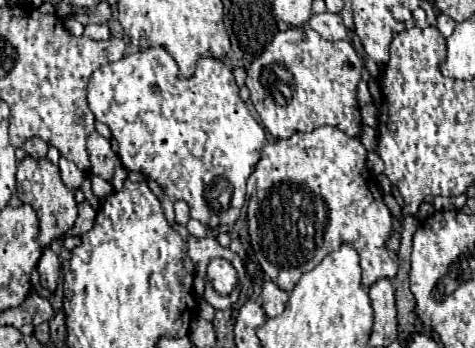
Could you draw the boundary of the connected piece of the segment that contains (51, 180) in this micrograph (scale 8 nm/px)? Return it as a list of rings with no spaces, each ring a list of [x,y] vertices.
[[[26,155],[18,163],[18,173],[16,173],[16,191],[18,199],[22,203],[28,203],[38,219],[40,219],[40,247],[42,251],[50,247],[54,241],[58,241],[64,233],[68,233],[76,221],[76,201],[74,201],[74,191],[68,189],[62,179],[60,179],[60,169],[58,165],[50,163],[48,159],[32,159]]]

